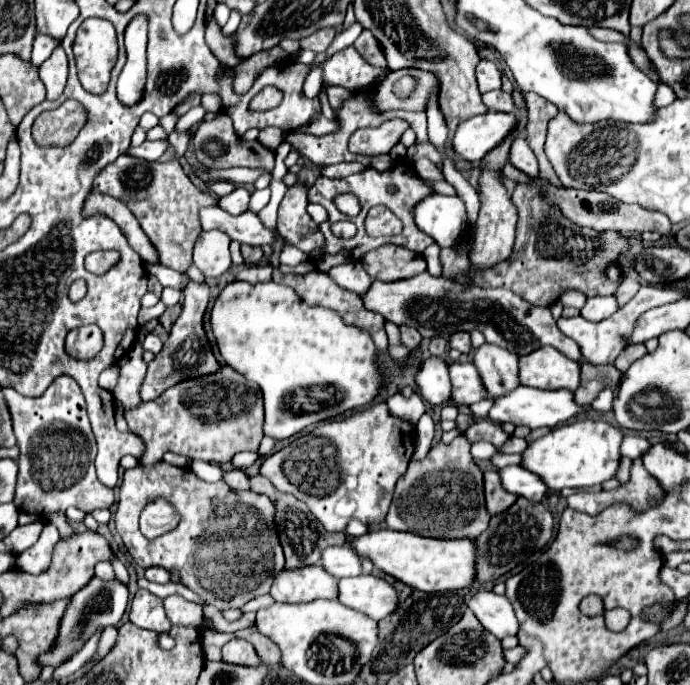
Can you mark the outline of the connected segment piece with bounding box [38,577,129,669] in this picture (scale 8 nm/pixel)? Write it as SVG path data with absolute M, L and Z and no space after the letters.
M92 577L90 583L86 583L78 593L72 595L70 607L66 607L66 615L62 615L62 631L58 631L58 647L50 647L46 655L38 655L38 663L44 667L58 667L64 661L68 661L74 653L78 653L84 643L98 631L108 625L116 627L126 611L129 601L129 590L118 579L102 581L100 577Z

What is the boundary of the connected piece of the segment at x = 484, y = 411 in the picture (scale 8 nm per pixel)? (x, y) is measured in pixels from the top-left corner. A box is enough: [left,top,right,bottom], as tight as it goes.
[470,399,494,418]

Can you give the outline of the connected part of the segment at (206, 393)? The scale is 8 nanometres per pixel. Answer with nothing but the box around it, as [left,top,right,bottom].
[124,365,264,465]

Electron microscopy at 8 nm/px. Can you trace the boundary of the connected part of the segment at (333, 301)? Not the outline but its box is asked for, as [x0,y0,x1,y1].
[272,269,388,353]

